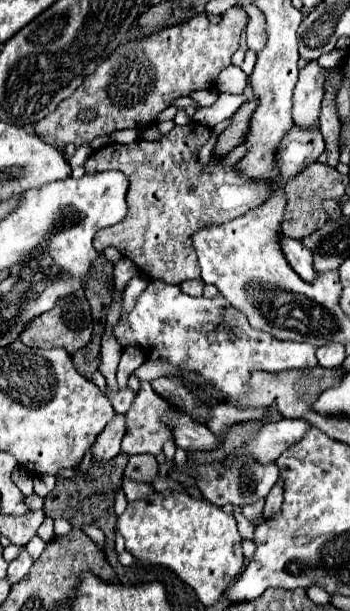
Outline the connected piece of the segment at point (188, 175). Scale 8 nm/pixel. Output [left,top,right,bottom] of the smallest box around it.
[85,121,325,285]

